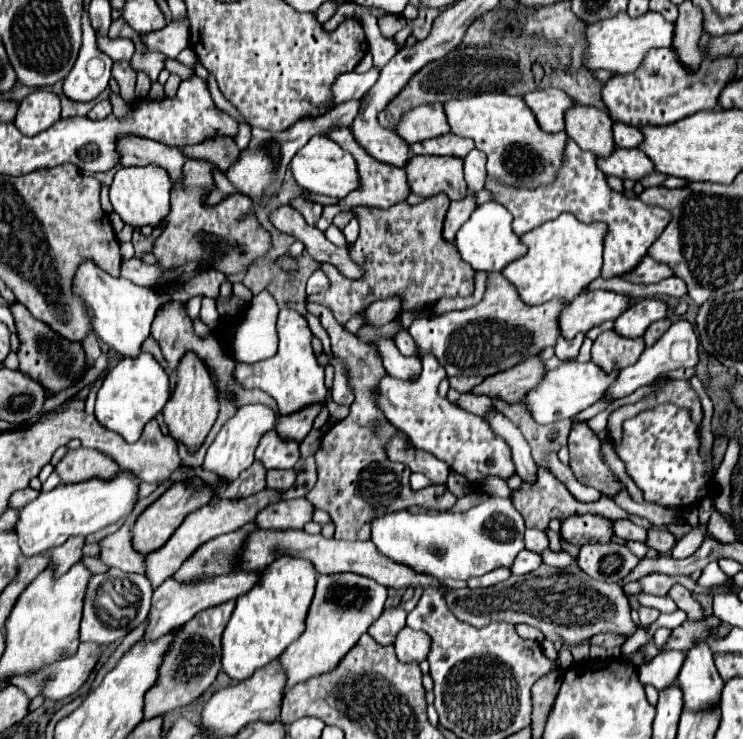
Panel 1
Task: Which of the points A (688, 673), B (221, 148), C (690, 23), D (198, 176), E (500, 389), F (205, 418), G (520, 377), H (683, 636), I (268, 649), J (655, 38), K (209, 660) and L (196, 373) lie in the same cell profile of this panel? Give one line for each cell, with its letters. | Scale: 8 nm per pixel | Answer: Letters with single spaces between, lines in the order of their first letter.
A
B
C
D
E G
F L
H
I
J
K

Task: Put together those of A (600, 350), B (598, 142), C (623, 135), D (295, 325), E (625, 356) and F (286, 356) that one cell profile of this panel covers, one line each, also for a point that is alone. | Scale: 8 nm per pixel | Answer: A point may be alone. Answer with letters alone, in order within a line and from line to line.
A E
B
C
D F

